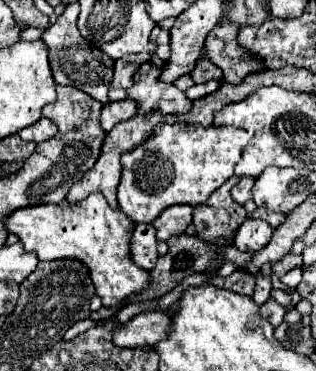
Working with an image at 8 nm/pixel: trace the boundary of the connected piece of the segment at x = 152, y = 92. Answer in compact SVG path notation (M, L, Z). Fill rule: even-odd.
M143 64L135 74L135 86L127 90L129 98L139 102L139 114L147 110L159 110L163 114L187 114L193 102L175 88L175 84L165 84L159 80L161 68L153 64Z

